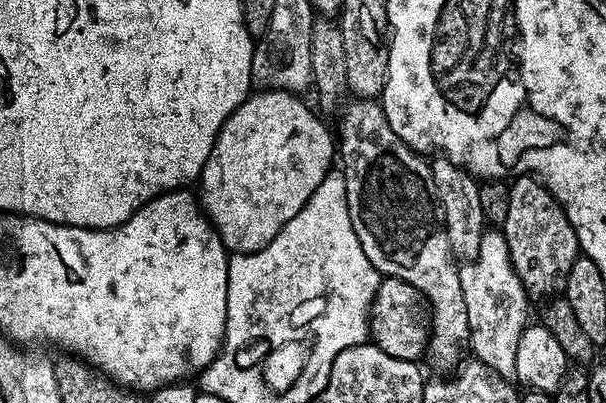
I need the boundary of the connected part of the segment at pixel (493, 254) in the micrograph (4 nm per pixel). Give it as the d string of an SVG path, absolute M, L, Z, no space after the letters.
M497 228L486 229L476 256L460 267L464 303L467 304L469 343L476 361L482 362L498 379L512 379L516 372L519 340L527 325L531 299L509 258L509 245Z

